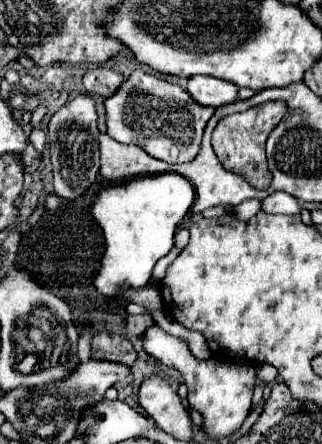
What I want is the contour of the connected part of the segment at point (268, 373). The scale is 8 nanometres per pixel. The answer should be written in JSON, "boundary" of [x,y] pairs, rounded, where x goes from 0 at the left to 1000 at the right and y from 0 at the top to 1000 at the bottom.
{"boundary":[[[801,820],[795,838],[801,838],[801,851],[807,851],[814,860],[826,860],[826,865],[839,865],[839,860],[851,860],[851,856],[863,851],[863,838],[857,838],[845,824],[820,824],[820,820]]]}

